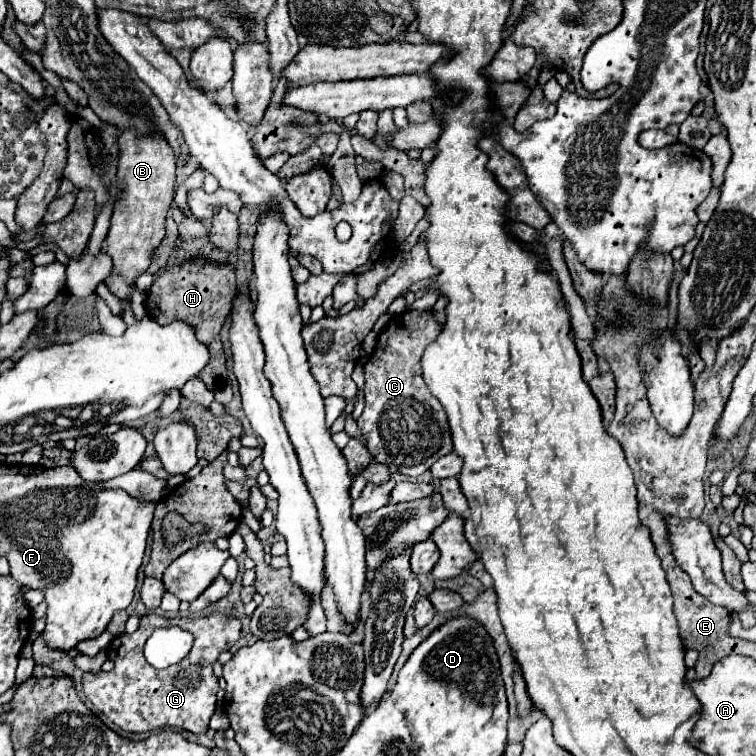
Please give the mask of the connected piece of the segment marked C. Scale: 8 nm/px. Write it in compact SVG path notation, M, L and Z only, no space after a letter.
M403 312L379 334L377 348L365 364L365 410L357 420L359 430L377 462L409 478L427 472L435 460L453 450L445 410L429 392L419 364L423 350L439 332L441 324L433 320L431 312Z

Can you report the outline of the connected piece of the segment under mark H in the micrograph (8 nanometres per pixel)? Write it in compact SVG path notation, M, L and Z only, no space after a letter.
M197 258L197 260L185 262L183 266L173 266L165 272L159 272L155 276L155 282L147 298L147 310L151 318L155 318L159 324L169 324L175 318L187 320L189 324L195 326L197 338L211 348L211 360L205 366L205 372L199 374L199 378L213 392L215 400L221 404L229 404L233 398L231 378L227 370L227 356L225 356L219 332L223 328L225 318L231 312L235 294L237 294L237 282L235 282L233 266L221 266L203 258Z

